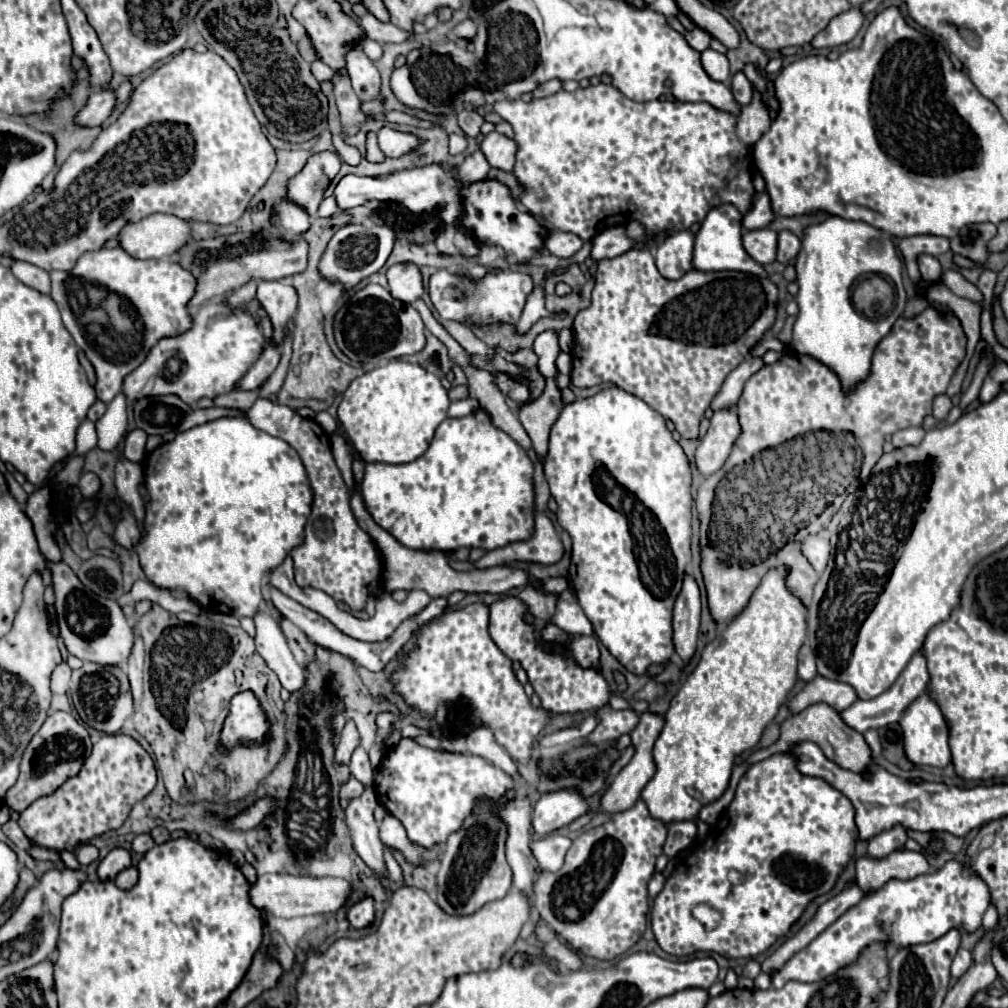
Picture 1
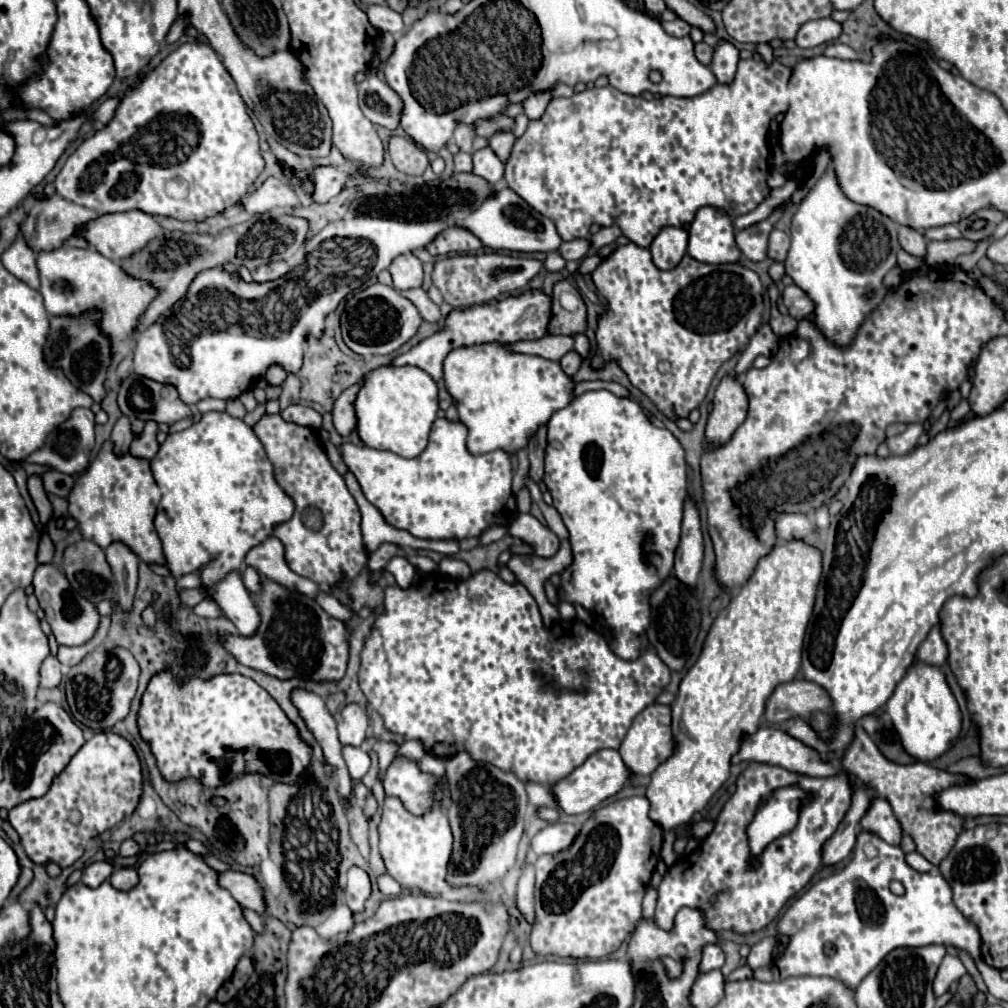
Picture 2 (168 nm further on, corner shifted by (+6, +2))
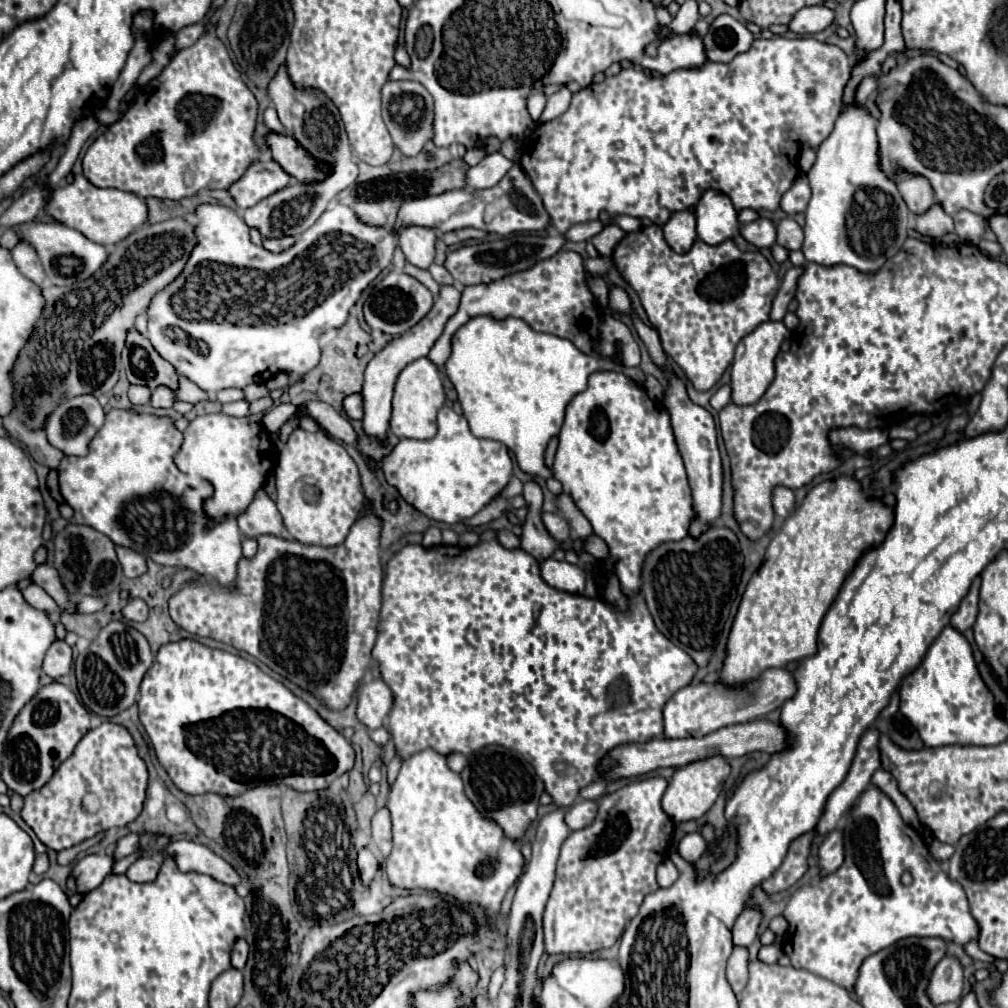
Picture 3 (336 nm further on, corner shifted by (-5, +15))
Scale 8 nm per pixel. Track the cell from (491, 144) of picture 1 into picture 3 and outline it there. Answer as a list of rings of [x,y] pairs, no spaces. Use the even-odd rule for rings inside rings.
[[[501,152],[487,154],[477,166],[467,170],[465,186],[467,186],[467,190],[493,188],[511,168],[513,168],[513,162],[507,160]]]

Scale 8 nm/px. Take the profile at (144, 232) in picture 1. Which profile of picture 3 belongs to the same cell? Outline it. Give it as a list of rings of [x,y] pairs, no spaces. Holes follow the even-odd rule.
[[[77,176],[75,182],[55,188],[47,198],[45,212],[53,220],[79,230],[83,236],[103,246],[117,244],[121,238],[131,234],[133,228],[147,220],[147,206],[139,196],[117,188],[95,188],[95,184],[91,184],[85,176]]]

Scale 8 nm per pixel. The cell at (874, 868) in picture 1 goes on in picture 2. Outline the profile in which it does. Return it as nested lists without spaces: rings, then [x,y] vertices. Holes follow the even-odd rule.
[[[908,853],[906,855],[906,861],[908,861],[908,865],[912,867],[912,869],[916,869],[916,871],[920,871],[920,873],[924,873],[924,871],[930,871],[932,869],[932,865],[920,855],[920,853]]]

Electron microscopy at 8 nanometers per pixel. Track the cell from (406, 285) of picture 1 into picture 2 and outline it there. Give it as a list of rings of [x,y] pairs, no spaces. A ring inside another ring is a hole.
[[[412,253],[398,255],[388,267],[388,271],[392,275],[394,289],[398,291],[406,291],[422,285],[422,263]]]

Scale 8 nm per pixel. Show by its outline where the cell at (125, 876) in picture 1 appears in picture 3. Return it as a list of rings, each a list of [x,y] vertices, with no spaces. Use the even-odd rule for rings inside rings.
[[[139,858],[127,870],[127,878],[131,882],[139,882],[139,884],[153,882],[159,874],[159,868],[161,868],[161,860],[157,860],[157,858]]]

